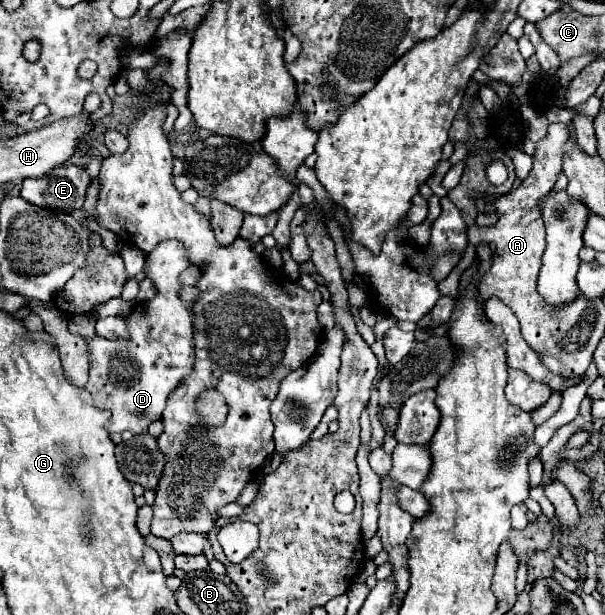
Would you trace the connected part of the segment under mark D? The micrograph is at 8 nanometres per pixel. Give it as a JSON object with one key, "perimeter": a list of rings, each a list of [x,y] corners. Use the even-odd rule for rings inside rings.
{"perimeter":[[[178,240],[160,242],[146,256],[144,266],[144,274],[154,284],[160,284],[160,288],[152,300],[136,304],[126,318],[128,340],[108,340],[102,336],[86,338],[90,346],[90,378],[86,382],[86,390],[92,394],[98,410],[112,412],[106,422],[108,432],[148,432],[148,426],[162,418],[170,392],[190,374],[194,366],[192,310],[190,304],[178,298],[178,276],[186,268],[186,248]]]}

